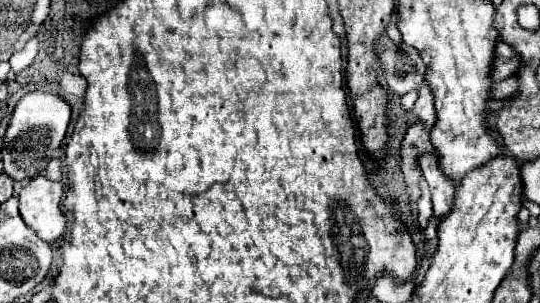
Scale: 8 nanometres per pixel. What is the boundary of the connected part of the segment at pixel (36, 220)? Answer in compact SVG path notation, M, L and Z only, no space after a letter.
M45 175L31 179L19 193L19 213L27 227L35 231L45 243L57 241L67 227L67 219L59 209L61 183Z

